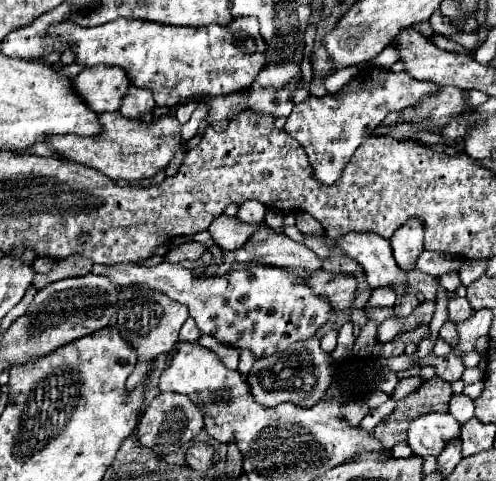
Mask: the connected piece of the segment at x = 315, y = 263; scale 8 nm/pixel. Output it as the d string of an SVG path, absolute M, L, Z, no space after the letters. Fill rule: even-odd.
M260 230L248 246L236 250L234 262L258 262L266 266L306 270L308 274L322 268L322 260L306 246L290 240L286 234Z

